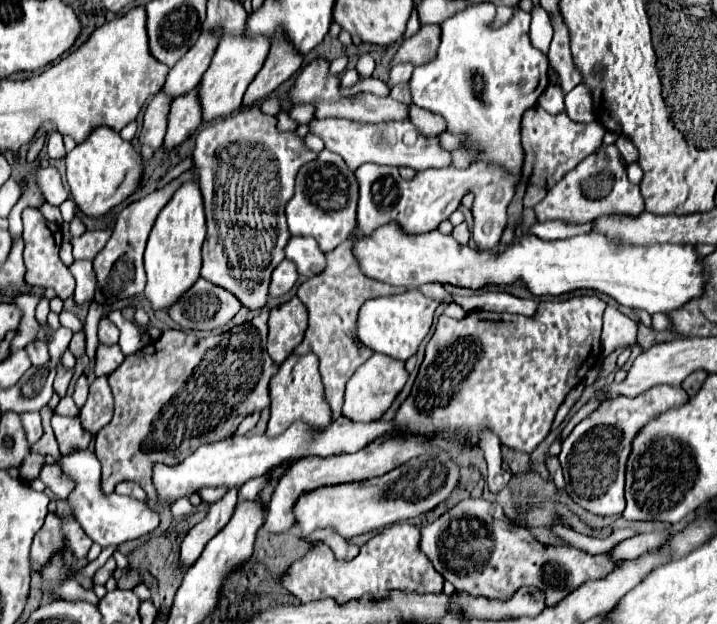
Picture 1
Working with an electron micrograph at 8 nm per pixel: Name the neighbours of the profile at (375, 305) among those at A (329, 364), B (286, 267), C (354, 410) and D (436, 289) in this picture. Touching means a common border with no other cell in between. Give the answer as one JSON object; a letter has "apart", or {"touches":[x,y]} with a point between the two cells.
{"A":{"touches":[358,314]},"B":"apart","C":{"touches":[390,356]},"D":{"touches":[424,294]}}

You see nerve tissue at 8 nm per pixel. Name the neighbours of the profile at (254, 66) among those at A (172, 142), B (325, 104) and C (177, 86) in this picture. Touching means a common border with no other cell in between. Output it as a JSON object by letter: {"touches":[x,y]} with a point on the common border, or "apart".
{"A":{"touches":[199,106]},"B":"apart","C":{"touches":[208,62]}}

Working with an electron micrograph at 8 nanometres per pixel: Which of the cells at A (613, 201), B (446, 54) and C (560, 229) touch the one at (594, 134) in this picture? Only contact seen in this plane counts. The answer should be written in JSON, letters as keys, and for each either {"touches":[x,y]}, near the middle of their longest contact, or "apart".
{"A":{"touches":[574,167]},"B":{"touches":[520,138]},"C":"apart"}

